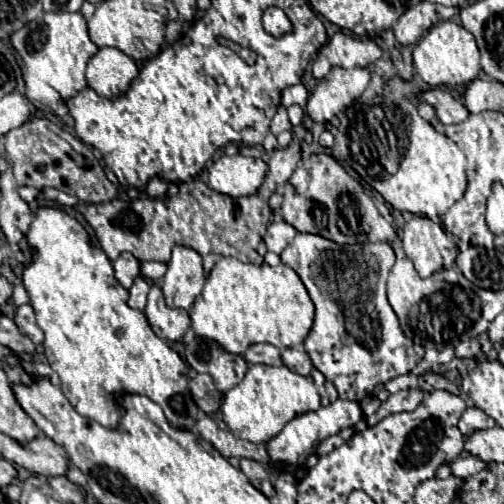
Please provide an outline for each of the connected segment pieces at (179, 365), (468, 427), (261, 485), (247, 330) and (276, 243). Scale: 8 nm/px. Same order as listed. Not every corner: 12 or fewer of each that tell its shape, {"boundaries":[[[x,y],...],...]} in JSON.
{"boundaries":[[[41,206],[23,270],[43,353],[81,416],[117,398],[191,430],[185,362],[109,258]],[[465,408],[459,432],[465,438],[485,428],[493,428],[495,420],[483,410]],[[237,458],[241,472],[265,496],[273,496],[269,470],[257,460]],[[221,258],[191,328],[243,354],[303,346],[315,306],[285,264]],[[285,220],[267,226],[263,242],[279,254],[295,238],[297,230]]]}

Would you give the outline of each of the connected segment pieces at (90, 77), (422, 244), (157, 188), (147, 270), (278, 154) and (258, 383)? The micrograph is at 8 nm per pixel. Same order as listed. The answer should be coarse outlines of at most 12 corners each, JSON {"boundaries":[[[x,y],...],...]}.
{"boundaries":[[[117,48],[87,62],[87,86],[105,98],[125,94],[135,62]],[[407,220],[401,244],[421,278],[459,254],[443,226]],[[153,178],[147,186],[151,198],[163,198],[167,194],[167,184]],[[143,262],[141,274],[159,280],[165,274],[163,262]],[[299,142],[275,150],[269,158],[263,190],[275,192],[295,172]],[[251,364],[224,394],[223,422],[265,444],[321,408],[311,380]]]}

